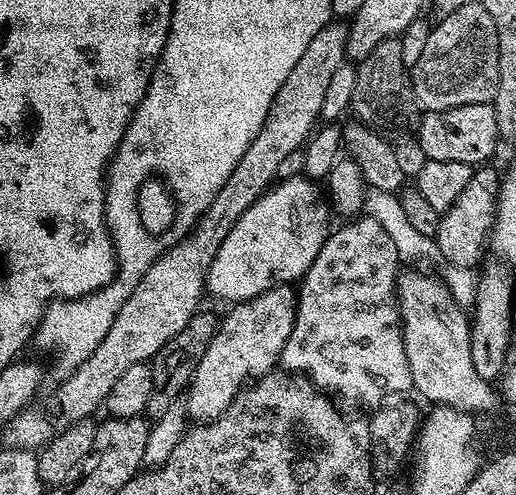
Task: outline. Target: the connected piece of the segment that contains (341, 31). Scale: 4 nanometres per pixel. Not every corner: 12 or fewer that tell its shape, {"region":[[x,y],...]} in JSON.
{"region":[[333,19],[283,79],[211,207],[164,250],[57,393],[92,418],[202,308],[231,227],[322,120]]}

